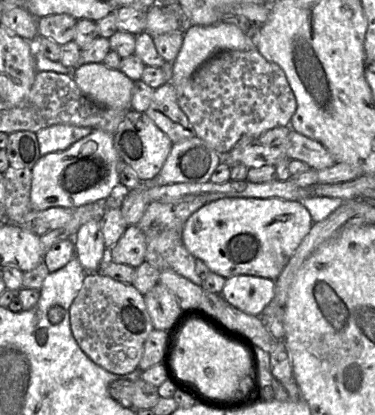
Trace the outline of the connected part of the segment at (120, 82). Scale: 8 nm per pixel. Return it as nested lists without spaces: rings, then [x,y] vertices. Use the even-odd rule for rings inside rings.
[[[101,63],[76,67],[72,77],[81,92],[96,104],[121,110],[131,109],[134,81],[121,70],[110,69]]]

